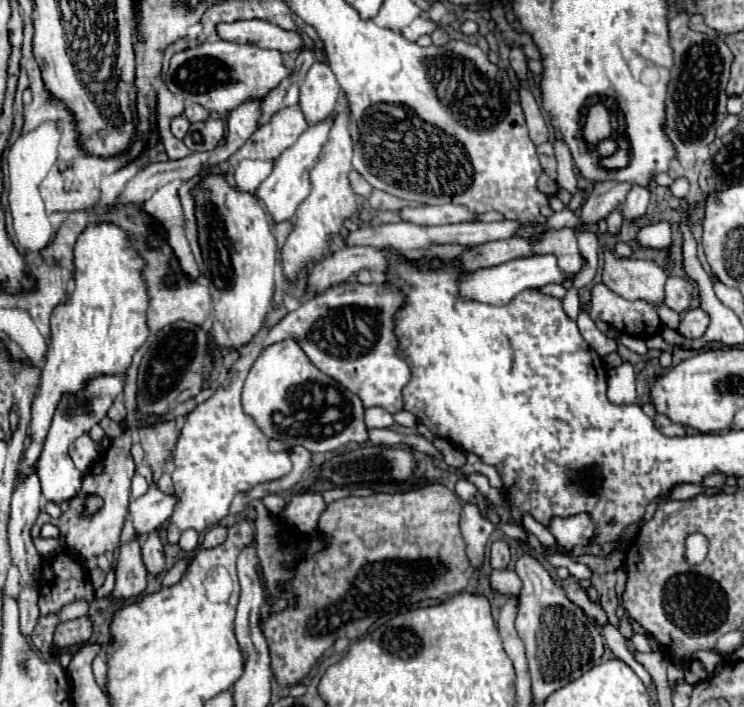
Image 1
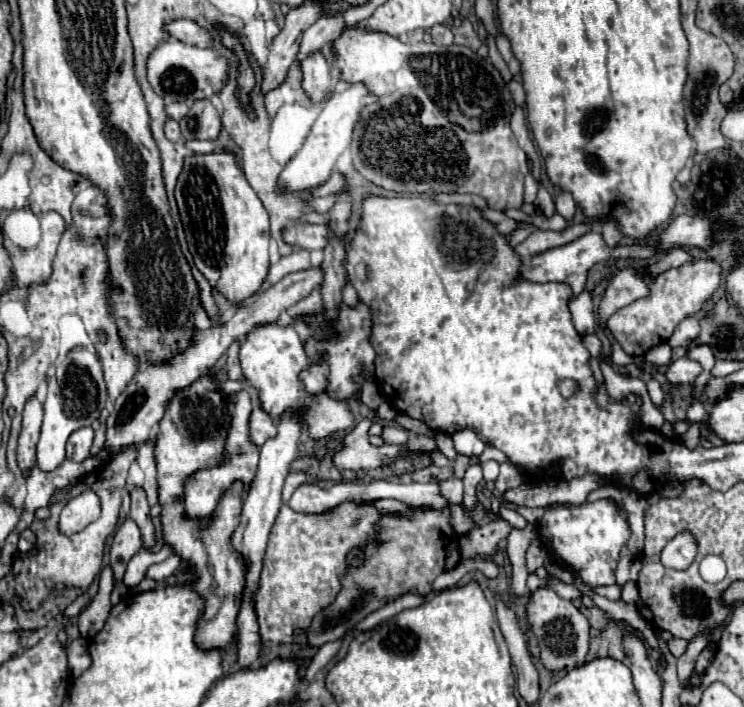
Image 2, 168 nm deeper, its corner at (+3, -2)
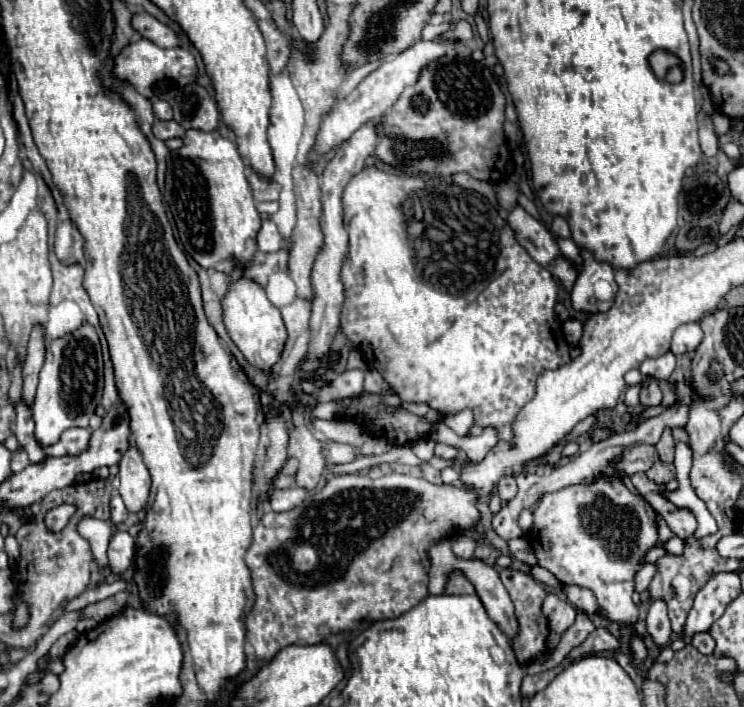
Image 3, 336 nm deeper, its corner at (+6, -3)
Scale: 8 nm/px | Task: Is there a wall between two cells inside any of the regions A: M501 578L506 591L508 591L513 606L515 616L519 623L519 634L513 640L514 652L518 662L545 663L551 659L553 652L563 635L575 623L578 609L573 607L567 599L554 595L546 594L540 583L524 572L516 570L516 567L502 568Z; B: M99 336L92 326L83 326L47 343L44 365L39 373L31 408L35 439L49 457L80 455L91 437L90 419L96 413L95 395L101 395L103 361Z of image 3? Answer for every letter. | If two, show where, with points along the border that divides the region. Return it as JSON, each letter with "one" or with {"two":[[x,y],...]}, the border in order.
{"A":{"two":[[546,594],[542,600],[541,611],[547,621],[547,635],[544,647],[532,661]]},"B":{"two":[[88,428],[72,426],[66,429],[56,442],[43,448]]}}

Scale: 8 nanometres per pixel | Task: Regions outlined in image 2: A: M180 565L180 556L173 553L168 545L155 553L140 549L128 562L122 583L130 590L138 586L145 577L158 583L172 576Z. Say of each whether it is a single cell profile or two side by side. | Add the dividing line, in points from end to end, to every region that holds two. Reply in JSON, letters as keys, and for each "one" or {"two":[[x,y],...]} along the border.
{"A":{"two":[[173,553],[162,561],[152,563],[145,570],[145,576]]}}

